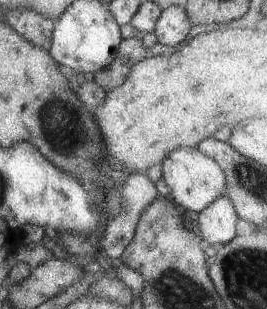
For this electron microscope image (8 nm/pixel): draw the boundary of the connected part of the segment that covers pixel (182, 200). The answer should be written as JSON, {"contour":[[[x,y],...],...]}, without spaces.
{"contour":[[[178,147],[174,149],[162,162],[164,180],[170,188],[170,198],[180,209],[190,210],[192,215],[203,211],[216,197],[225,194],[226,177],[222,167],[209,156],[195,147]]]}

